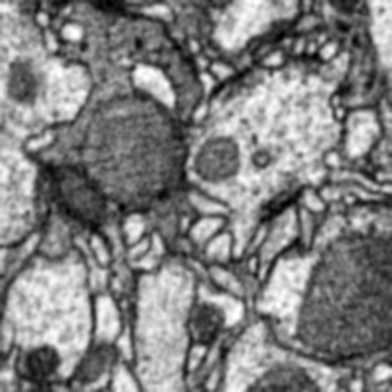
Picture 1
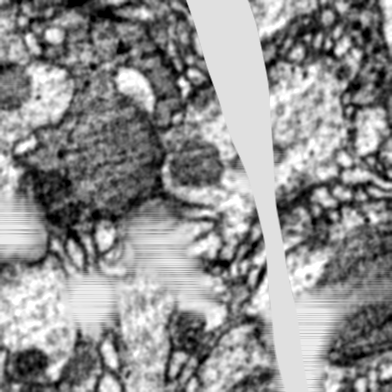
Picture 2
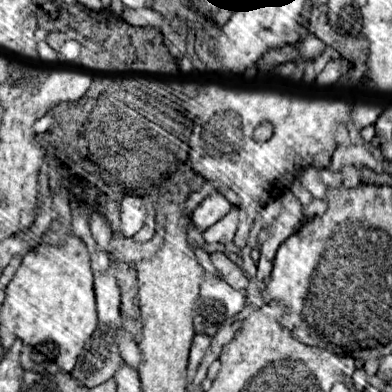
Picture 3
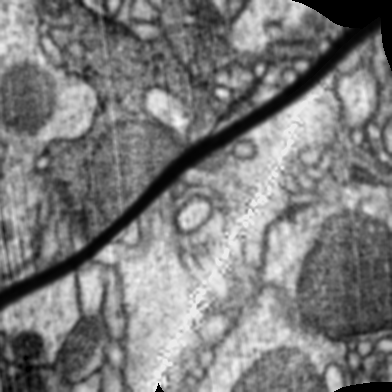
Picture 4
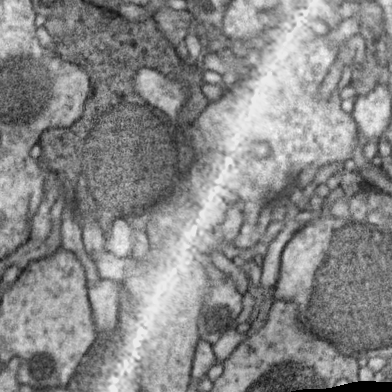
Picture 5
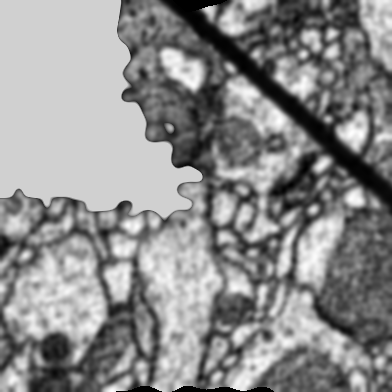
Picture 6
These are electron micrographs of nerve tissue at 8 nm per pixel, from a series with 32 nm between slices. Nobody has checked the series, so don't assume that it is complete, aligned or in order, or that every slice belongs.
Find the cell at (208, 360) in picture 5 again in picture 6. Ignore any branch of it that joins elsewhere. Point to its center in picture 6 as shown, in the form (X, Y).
(219, 347)

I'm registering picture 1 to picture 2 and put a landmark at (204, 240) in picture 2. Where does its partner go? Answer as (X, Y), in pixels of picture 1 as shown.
(219, 236)

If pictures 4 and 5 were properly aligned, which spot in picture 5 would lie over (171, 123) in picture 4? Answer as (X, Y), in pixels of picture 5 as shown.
(158, 104)

